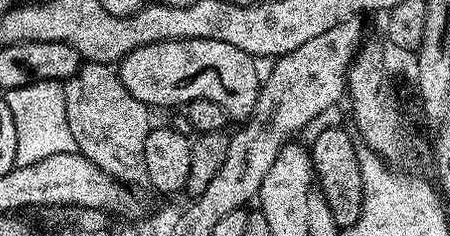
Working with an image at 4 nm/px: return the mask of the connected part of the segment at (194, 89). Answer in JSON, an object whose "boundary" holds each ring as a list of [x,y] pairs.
{"boundary":[[[165,40],[157,44],[145,44],[133,52],[129,52],[117,64],[117,73],[121,84],[129,90],[130,95],[150,108],[156,106],[186,107],[188,102],[204,98],[213,100],[213,104],[221,104],[228,119],[246,120],[251,117],[257,104],[257,96],[261,85],[261,74],[255,71],[256,59],[241,52],[233,44],[225,44],[225,40]]]}

